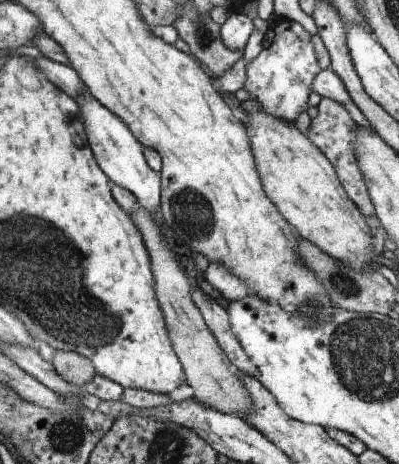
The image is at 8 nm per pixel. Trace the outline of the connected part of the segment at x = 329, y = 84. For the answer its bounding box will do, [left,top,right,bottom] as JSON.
[312,67,373,132]

